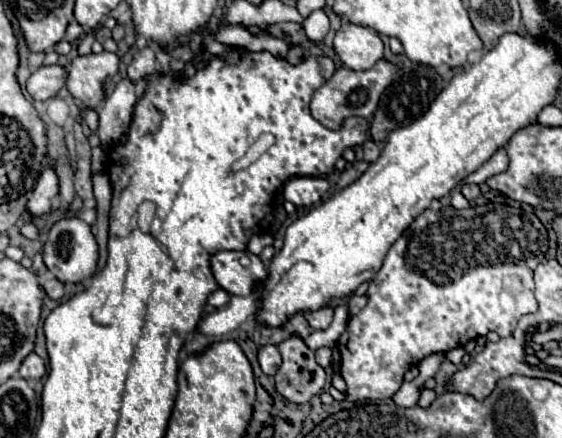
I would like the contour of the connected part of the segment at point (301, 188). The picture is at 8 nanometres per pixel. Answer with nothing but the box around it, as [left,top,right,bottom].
[284,178,330,208]

